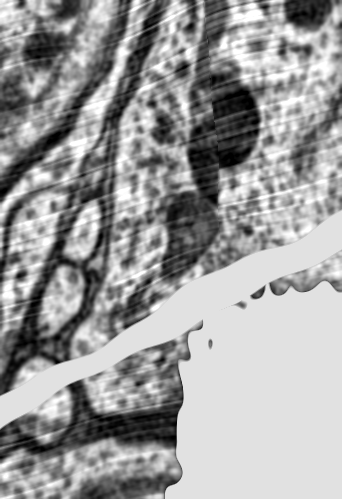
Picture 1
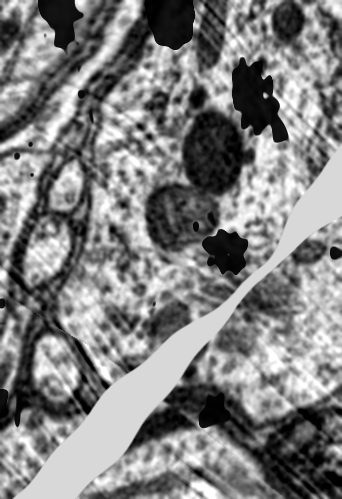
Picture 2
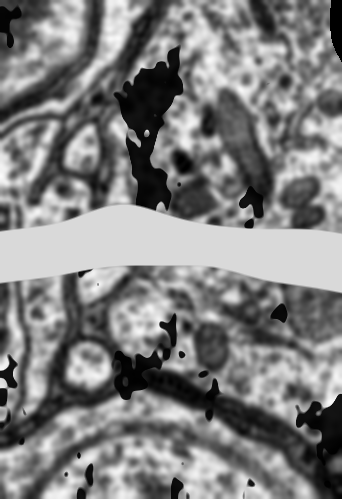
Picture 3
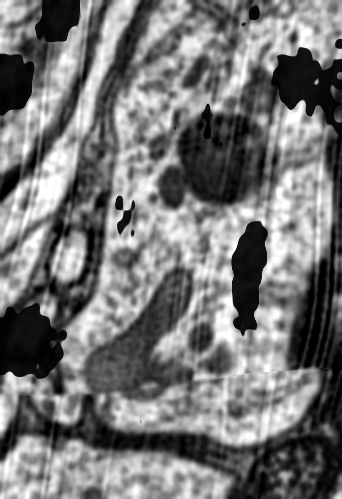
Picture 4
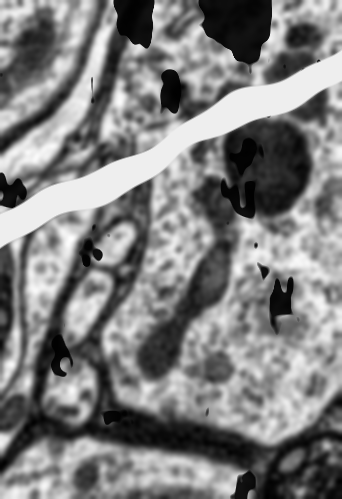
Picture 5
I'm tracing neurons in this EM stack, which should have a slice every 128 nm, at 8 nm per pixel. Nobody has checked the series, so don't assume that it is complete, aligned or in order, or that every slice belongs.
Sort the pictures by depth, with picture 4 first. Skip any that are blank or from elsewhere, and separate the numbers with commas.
4, 5, 1, 2, 3

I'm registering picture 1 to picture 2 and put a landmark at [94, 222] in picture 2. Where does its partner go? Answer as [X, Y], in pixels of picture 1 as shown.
[114, 257]

